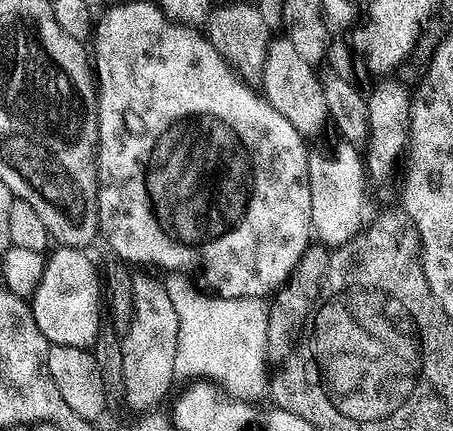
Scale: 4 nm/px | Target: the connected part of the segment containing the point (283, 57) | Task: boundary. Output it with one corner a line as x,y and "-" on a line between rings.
286,36
271,39
267,50
266,63
260,79
260,90
264,98
274,106
278,114
298,130
298,134
305,138
316,136
330,121
326,108
323,88
319,73
315,67
306,62

